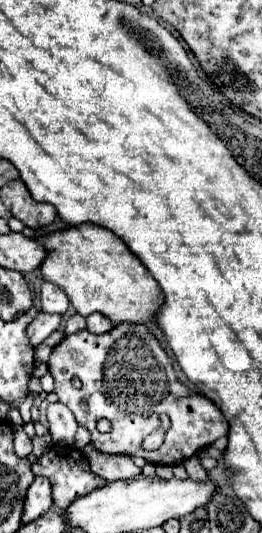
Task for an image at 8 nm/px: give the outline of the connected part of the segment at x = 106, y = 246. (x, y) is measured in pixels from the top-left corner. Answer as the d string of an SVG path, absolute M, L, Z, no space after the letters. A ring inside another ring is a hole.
M79 224L35 236L33 240L47 250L39 268L43 278L59 286L81 316L101 312L113 324L153 320L153 314L163 300L161 290L153 276L149 276L147 282L147 268L137 260L137 256L131 256L125 242L121 242L113 232L97 224Z

